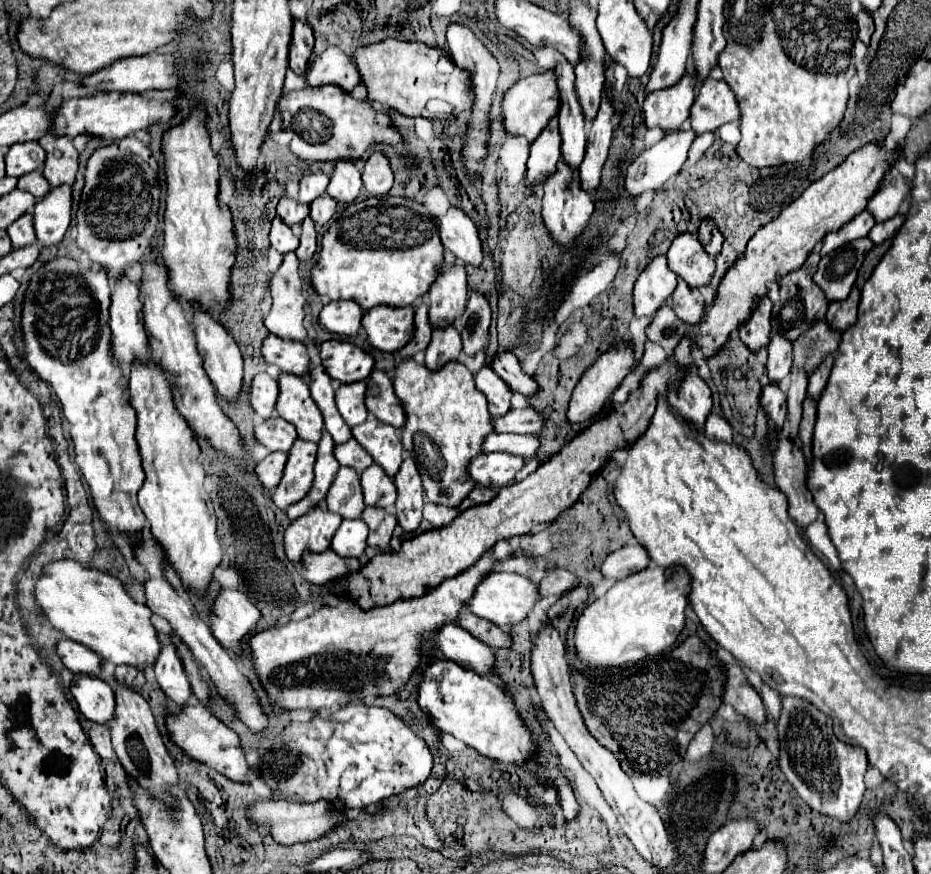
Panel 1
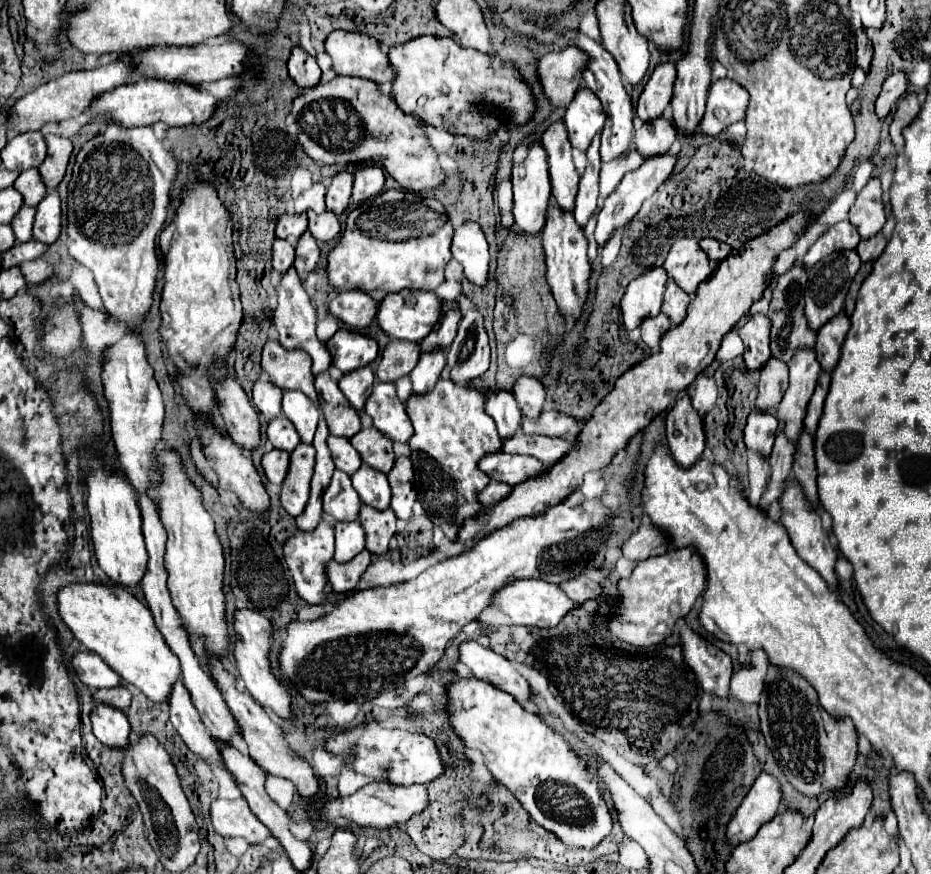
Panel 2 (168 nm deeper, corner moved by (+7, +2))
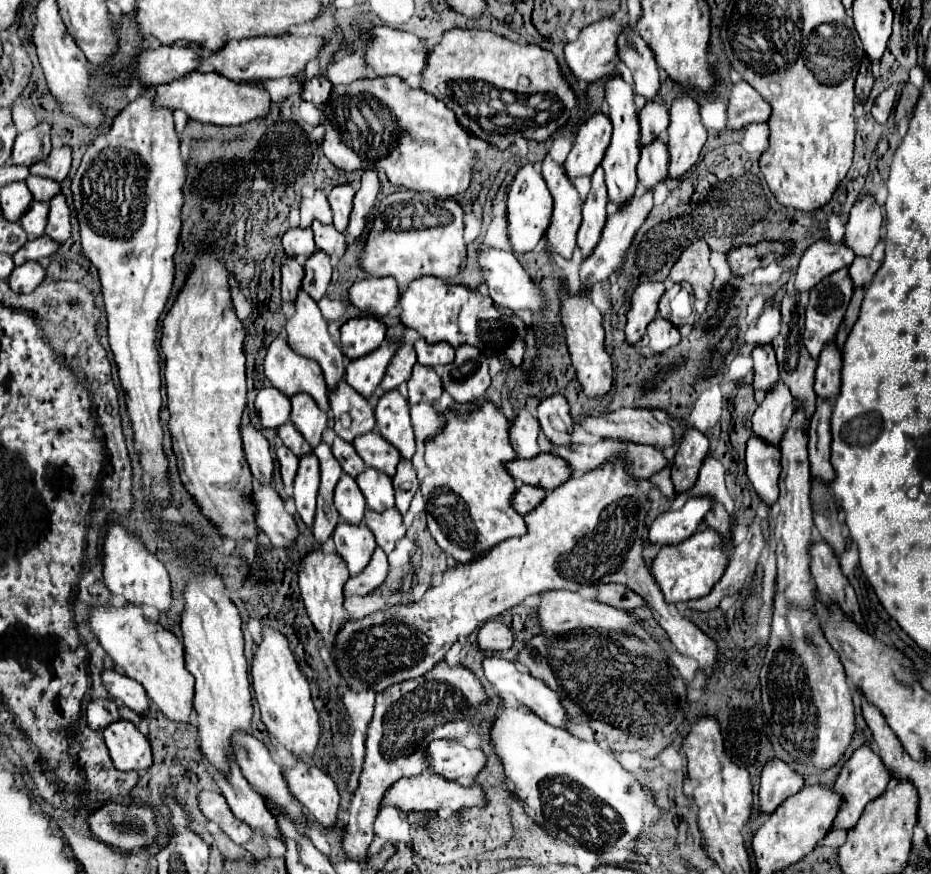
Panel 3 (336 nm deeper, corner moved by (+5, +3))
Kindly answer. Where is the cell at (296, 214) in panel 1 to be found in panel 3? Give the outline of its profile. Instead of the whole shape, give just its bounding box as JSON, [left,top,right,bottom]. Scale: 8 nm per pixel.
[283,229,317,257]

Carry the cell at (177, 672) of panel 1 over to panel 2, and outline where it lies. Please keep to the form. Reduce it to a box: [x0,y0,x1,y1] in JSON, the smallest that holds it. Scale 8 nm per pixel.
[169,680,221,760]

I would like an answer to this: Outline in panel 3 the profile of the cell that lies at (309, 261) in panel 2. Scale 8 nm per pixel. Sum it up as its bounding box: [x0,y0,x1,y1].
[303,251,331,301]

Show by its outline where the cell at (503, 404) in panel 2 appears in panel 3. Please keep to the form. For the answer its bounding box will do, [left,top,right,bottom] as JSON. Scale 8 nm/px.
[511,409,541,459]

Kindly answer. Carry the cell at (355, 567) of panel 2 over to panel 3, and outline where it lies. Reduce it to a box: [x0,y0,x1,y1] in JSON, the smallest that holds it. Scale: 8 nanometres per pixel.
[345,549,389,597]

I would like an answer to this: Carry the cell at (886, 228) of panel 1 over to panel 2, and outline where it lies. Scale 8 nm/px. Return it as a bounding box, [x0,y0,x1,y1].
[855,232,887,262]

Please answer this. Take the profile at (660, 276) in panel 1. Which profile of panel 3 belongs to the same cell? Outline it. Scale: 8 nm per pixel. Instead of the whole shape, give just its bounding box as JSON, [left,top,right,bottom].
[625,283,665,345]

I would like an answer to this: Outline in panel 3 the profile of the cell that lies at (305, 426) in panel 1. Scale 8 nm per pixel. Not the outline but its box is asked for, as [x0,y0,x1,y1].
[291,393,327,447]

